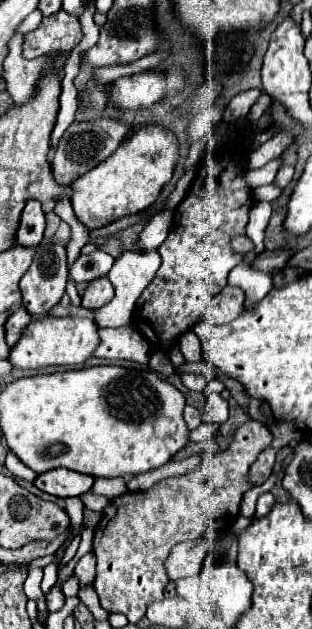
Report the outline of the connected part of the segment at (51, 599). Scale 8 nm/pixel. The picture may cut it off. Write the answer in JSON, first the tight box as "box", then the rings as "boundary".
{"box":[46,584,64,612],"boundary":[[[54,584],[50,588],[50,592],[46,594],[46,606],[50,612],[58,612],[64,606],[64,594],[62,594],[62,586]]]}

